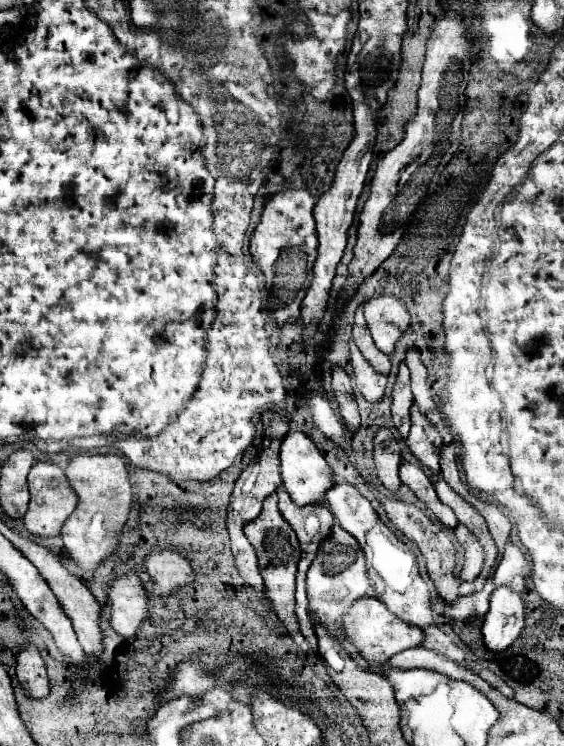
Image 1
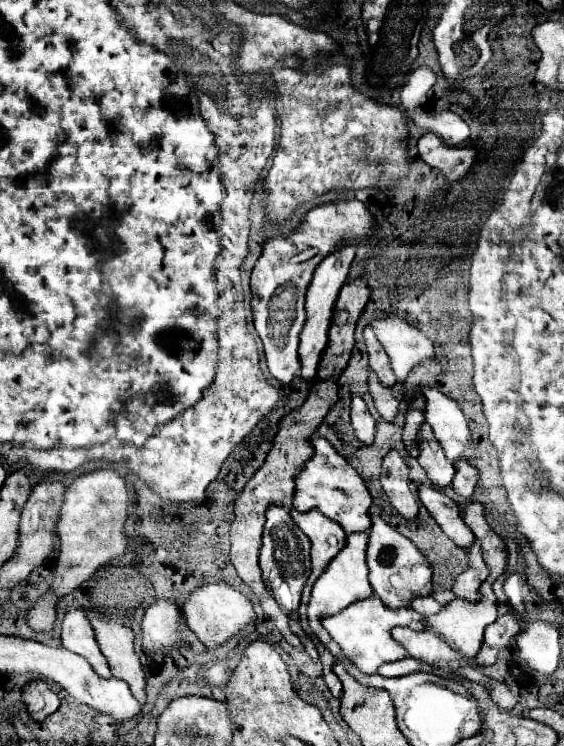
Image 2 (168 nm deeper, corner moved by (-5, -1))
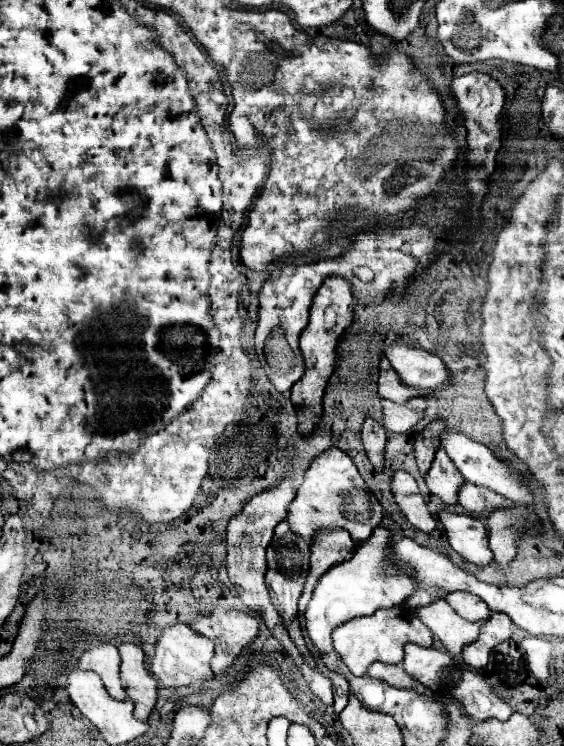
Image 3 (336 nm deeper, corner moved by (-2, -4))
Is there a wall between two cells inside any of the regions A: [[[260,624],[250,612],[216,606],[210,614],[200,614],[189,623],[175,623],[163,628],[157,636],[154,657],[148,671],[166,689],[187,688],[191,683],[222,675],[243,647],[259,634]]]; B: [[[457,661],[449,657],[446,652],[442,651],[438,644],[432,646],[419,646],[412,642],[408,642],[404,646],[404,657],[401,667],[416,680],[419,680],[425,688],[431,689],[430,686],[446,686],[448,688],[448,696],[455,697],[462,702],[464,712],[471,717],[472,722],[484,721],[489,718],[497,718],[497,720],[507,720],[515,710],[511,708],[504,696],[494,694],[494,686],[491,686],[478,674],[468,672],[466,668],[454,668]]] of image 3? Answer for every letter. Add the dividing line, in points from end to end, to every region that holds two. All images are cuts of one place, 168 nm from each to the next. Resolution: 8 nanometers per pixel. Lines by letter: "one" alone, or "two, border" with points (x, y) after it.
A: two, border (186, 625), (211, 640), (213, 652), (210, 659), (210, 669), (213, 675)
B: one

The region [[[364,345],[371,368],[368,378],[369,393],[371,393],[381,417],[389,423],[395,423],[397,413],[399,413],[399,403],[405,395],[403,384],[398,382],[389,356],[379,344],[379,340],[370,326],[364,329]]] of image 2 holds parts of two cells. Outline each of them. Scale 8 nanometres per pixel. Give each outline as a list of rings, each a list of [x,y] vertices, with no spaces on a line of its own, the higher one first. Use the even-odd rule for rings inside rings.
[[[368,326],[364,329],[364,345],[366,346],[368,360],[371,370],[377,376],[379,383],[386,387],[393,387],[398,382],[393,372],[389,356],[379,344],[373,329]]]
[[[373,370],[369,371],[368,378],[369,393],[374,399],[375,407],[381,417],[389,423],[395,423],[397,413],[399,413],[399,403],[404,399],[403,384],[397,382],[393,387],[386,387],[379,383]]]

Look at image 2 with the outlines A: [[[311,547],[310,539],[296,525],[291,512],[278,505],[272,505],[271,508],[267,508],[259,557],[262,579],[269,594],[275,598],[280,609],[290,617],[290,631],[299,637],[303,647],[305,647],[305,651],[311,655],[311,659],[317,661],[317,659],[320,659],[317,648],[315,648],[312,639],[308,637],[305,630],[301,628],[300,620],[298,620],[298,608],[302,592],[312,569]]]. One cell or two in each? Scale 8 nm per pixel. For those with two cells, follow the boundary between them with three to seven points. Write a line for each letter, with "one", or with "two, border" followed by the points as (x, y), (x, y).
A: one

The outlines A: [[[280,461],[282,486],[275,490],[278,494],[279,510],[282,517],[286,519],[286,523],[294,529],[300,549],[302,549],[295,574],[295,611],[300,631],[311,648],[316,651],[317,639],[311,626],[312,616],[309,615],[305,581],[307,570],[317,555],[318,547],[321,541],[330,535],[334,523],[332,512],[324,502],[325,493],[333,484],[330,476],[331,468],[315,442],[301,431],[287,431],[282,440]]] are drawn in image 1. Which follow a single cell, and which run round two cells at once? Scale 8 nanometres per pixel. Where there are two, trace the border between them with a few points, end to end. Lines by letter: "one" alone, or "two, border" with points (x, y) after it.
A: two, border (282, 485), (289, 497), (298, 505), (317, 501), (323, 502)

